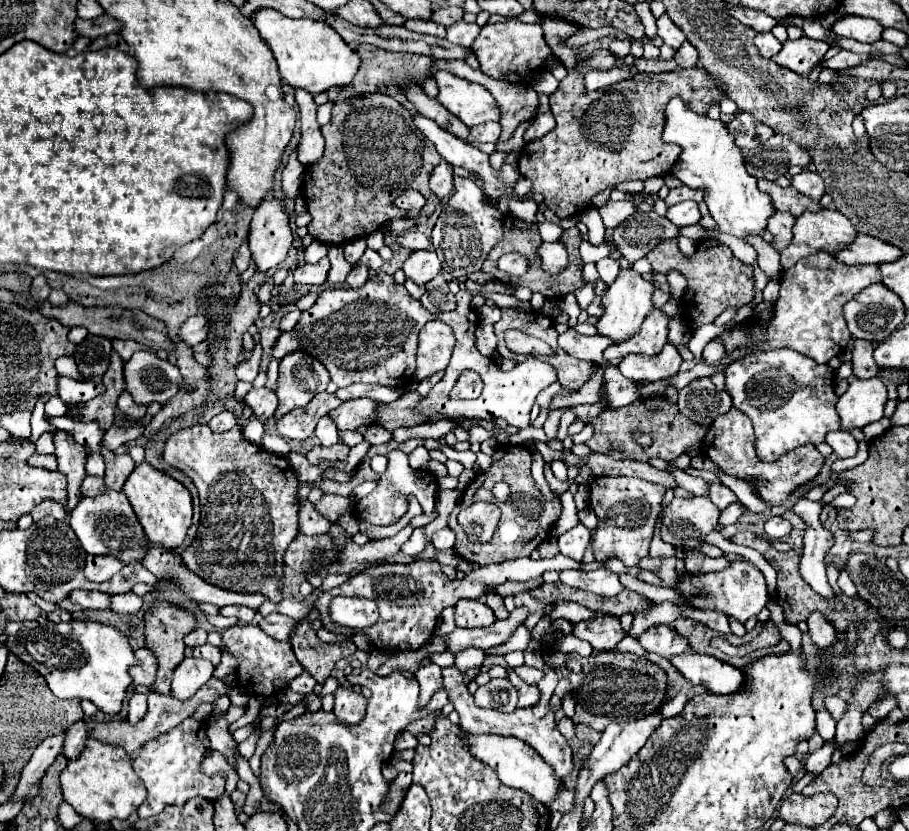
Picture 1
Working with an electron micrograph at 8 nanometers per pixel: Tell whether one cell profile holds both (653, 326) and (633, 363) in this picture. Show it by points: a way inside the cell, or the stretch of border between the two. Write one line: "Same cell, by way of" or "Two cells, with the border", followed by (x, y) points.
Two cells, with the border (623, 358), (624, 356), (627, 356), (631, 353), (655, 356), (656, 354), (659, 354), (664, 349), (664, 346), (668, 343)

